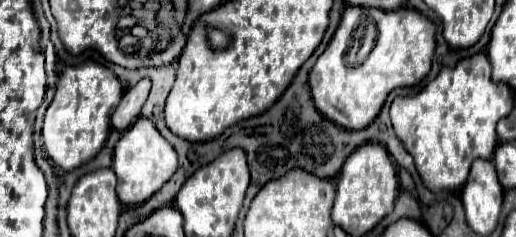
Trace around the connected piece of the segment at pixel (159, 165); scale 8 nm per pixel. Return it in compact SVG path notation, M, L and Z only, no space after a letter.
M136 118L136 122L122 134L114 148L112 170L118 178L118 200L126 206L136 202L144 202L156 190L160 190L162 182L168 182L174 170L178 168L178 154L174 146L160 134L156 124L150 118Z

